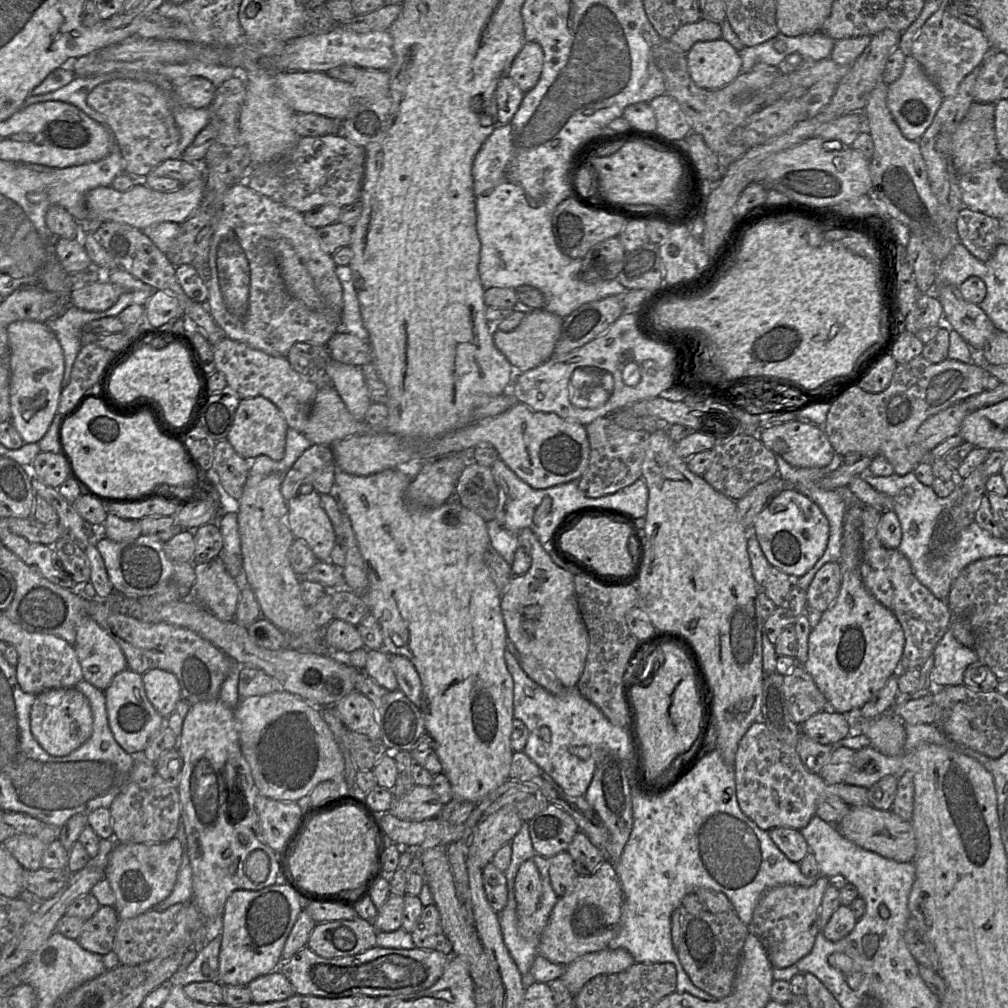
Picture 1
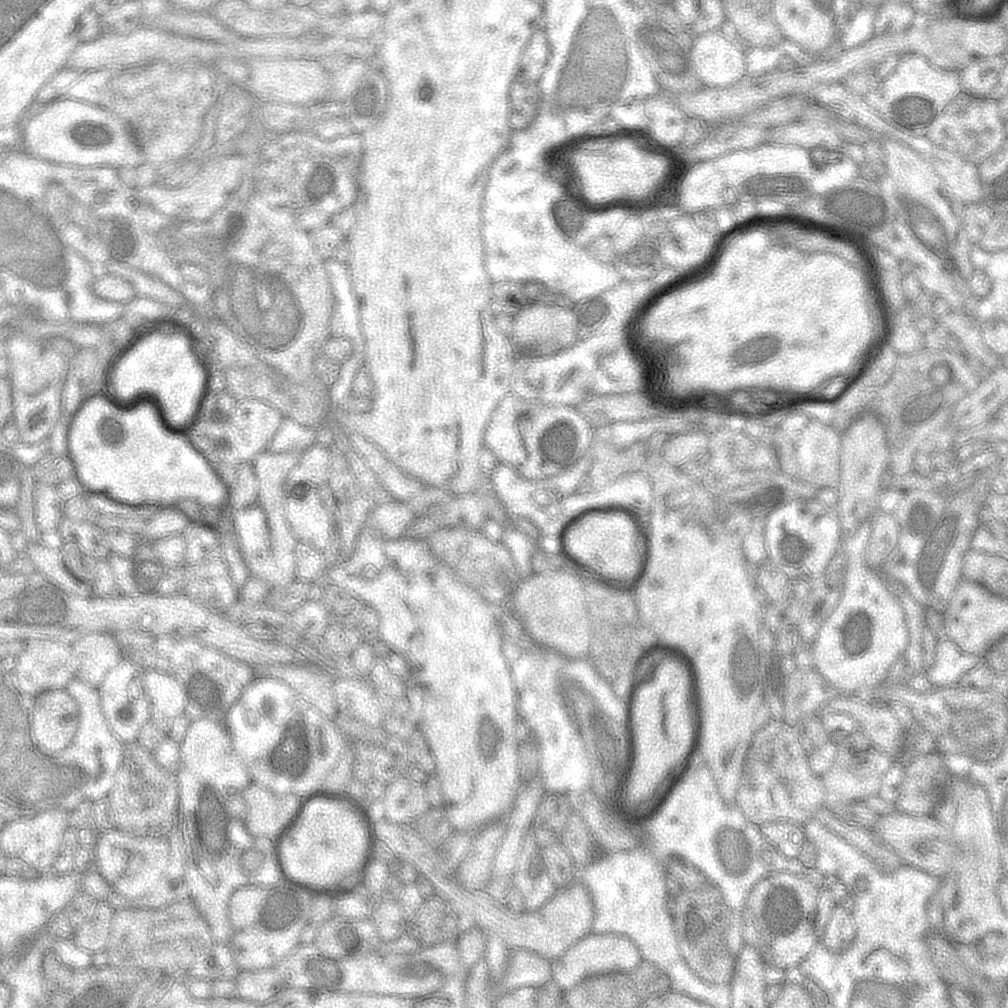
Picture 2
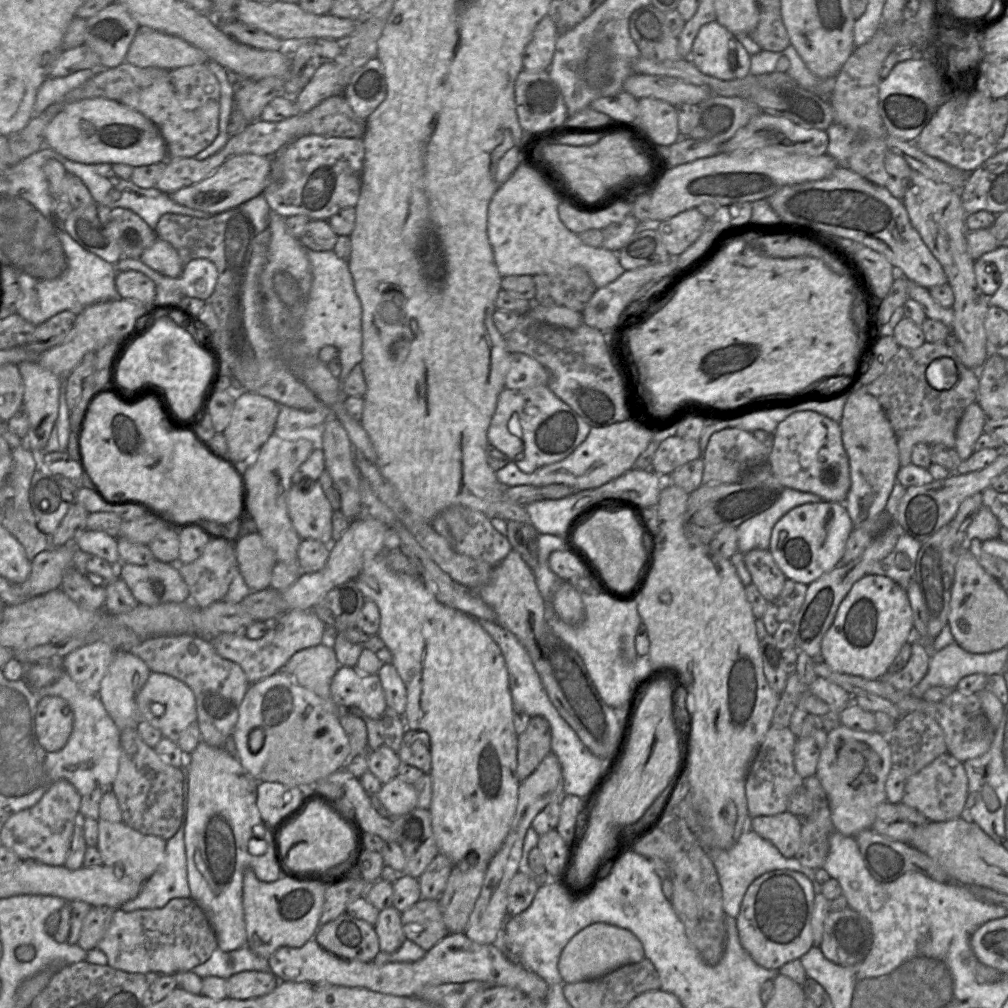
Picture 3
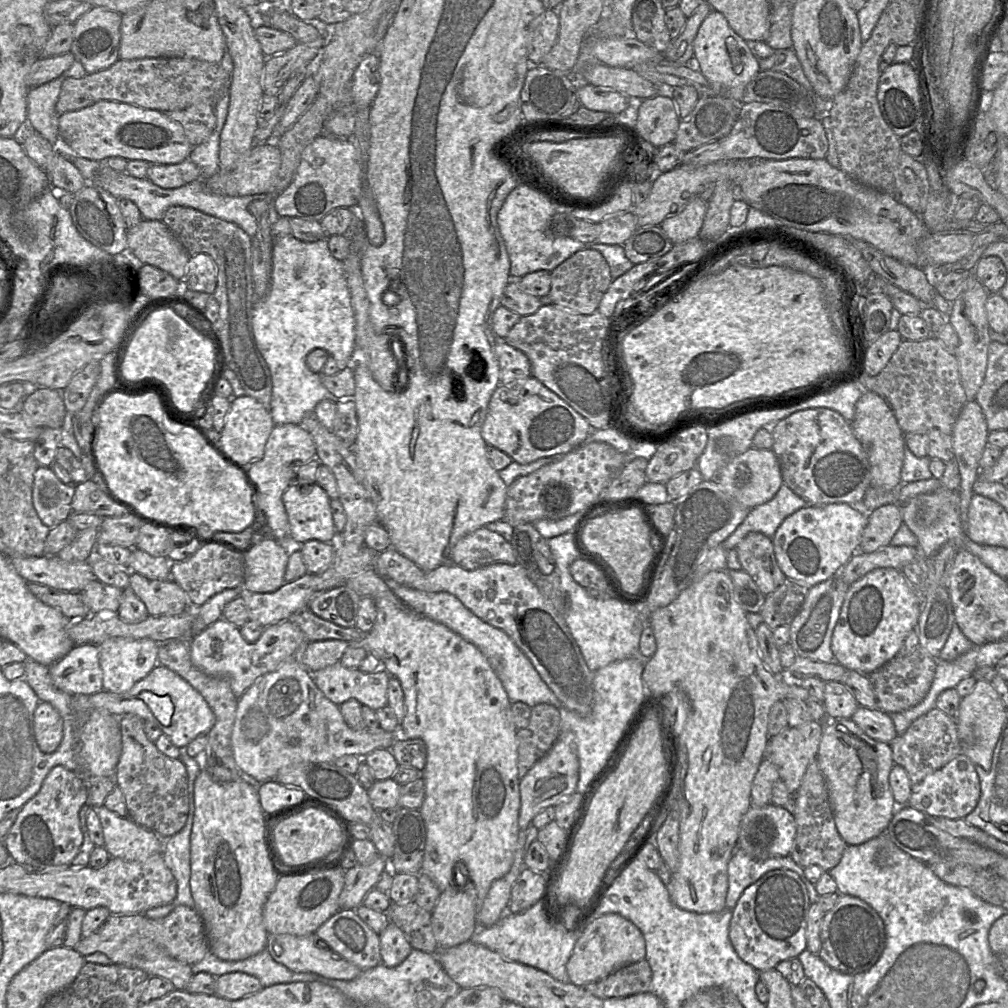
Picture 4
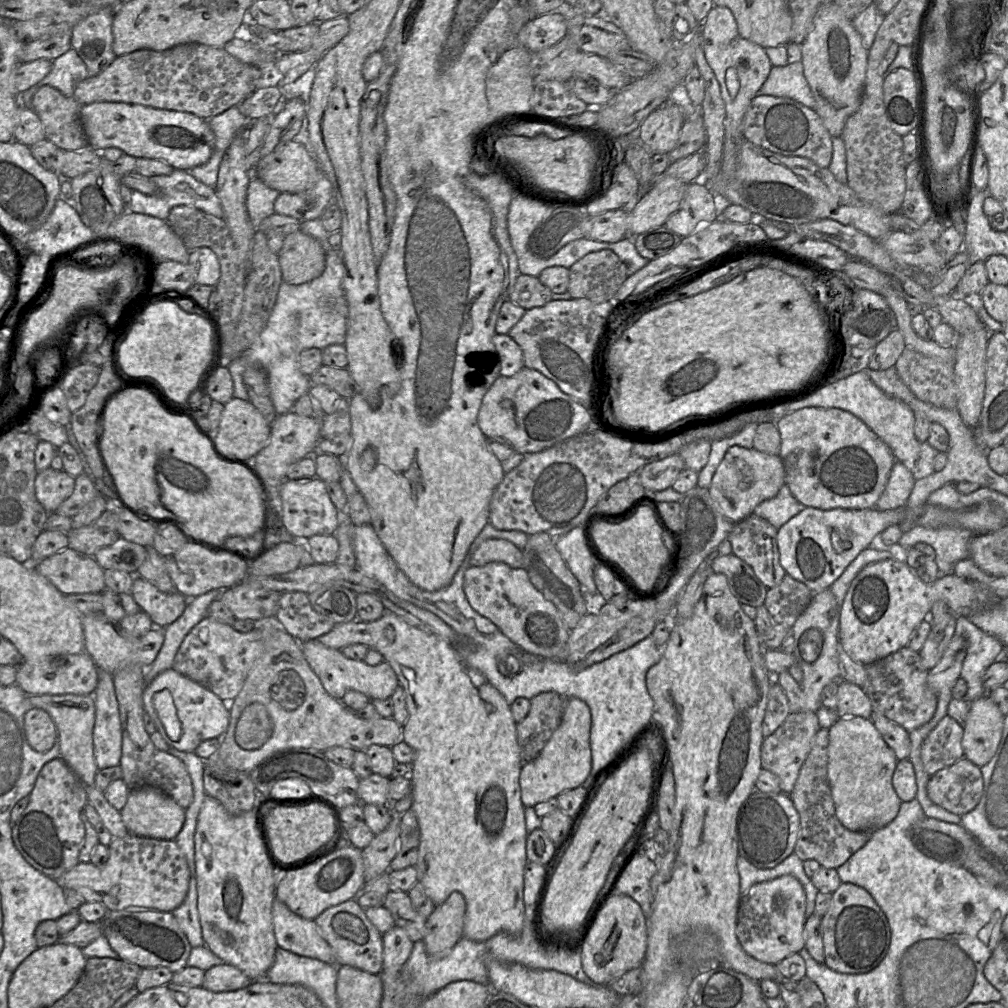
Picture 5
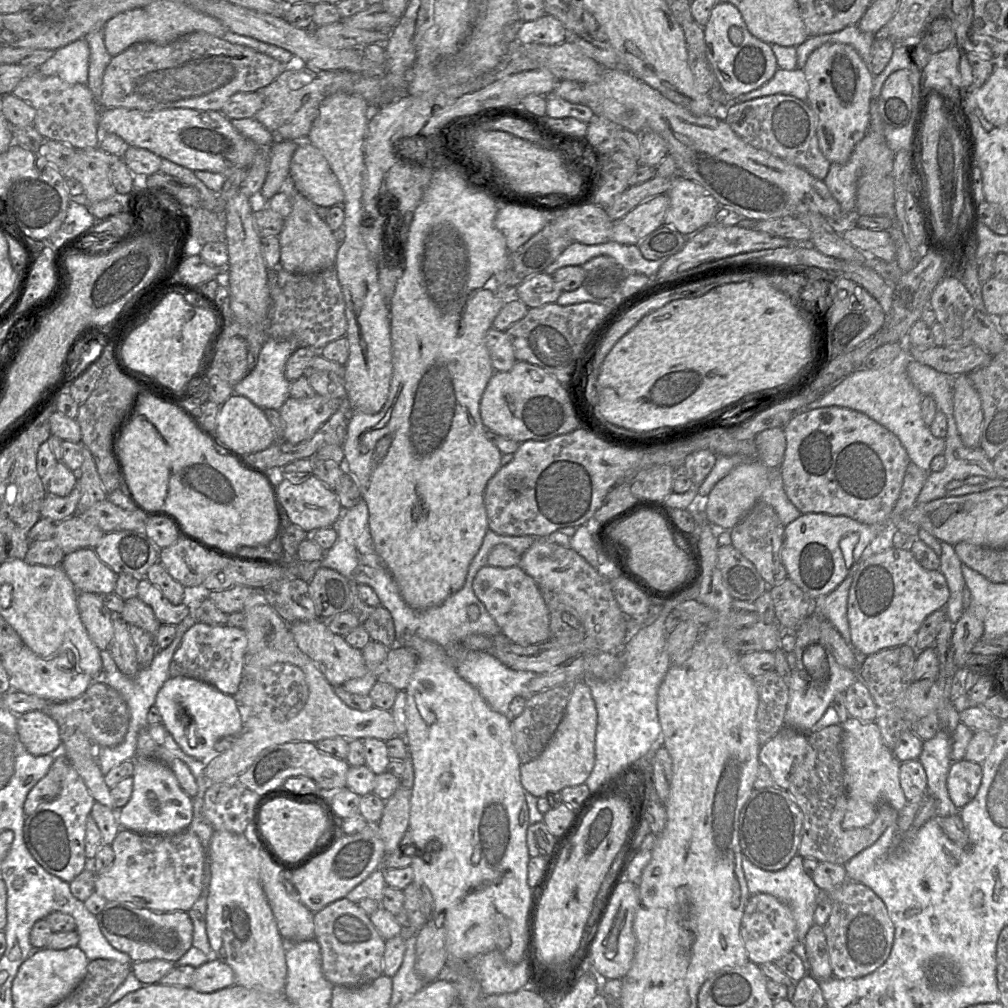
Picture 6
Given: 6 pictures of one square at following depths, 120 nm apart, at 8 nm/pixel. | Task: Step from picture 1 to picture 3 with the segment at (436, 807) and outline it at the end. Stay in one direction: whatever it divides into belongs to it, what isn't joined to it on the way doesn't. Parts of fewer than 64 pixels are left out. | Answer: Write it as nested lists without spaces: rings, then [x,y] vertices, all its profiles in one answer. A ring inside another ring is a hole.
[[[398,776],[383,784],[376,796],[392,817],[404,815],[417,807],[417,793],[413,784]]]

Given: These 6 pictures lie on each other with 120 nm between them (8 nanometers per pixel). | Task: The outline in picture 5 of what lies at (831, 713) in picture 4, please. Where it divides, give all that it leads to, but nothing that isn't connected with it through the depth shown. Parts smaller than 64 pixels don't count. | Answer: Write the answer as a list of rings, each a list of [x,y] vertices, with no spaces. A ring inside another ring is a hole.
[[[838,682],[837,707],[835,712],[840,717],[870,718],[873,713],[871,702],[863,689],[853,683]]]

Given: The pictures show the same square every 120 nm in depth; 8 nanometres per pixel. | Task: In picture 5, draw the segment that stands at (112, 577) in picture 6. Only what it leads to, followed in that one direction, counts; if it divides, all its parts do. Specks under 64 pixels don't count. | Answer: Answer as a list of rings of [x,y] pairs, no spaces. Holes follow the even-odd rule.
[[[68,547],[29,565],[65,595],[102,593],[106,589],[104,569],[95,558]]]

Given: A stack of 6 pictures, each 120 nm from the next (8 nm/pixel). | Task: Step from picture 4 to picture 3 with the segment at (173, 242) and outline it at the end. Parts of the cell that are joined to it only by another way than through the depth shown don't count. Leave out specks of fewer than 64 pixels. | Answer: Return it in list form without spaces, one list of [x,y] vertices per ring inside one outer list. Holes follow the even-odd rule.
[[[159,238],[137,260],[170,278],[179,278],[184,268],[173,246]]]

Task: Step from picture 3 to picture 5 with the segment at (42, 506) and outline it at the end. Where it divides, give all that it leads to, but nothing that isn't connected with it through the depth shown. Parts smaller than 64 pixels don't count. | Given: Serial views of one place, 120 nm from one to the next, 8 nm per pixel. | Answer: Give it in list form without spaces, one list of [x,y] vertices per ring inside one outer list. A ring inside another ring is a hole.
[[[50,467],[37,473],[35,496],[48,513],[55,513],[60,504],[73,492],[75,477],[64,470]]]

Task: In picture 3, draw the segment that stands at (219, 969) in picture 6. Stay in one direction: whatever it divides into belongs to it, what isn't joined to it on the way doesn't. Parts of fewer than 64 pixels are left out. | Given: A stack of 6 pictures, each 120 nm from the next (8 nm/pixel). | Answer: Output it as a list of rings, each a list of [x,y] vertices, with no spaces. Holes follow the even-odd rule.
[[[243,971],[228,978],[226,990],[228,998],[251,999],[272,992],[279,980],[272,974],[259,971]]]

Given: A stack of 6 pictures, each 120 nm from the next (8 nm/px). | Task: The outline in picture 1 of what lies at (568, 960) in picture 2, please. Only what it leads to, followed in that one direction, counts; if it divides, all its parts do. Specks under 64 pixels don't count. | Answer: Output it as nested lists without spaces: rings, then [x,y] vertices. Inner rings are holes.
[[[606,948],[581,956],[565,966],[560,979],[574,996],[592,978],[620,973],[634,963],[634,958],[627,950]]]

